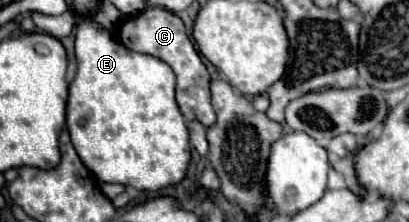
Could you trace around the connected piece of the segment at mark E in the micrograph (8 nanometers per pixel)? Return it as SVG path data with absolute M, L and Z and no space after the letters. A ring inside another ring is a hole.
M79 23L75 55L77 75L69 87L67 127L73 147L85 167L105 183L131 185L139 191L159 191L179 183L187 173L191 147L185 119L175 103L175 73L171 67L153 55L123 47L109 31L99 31L91 23Z

